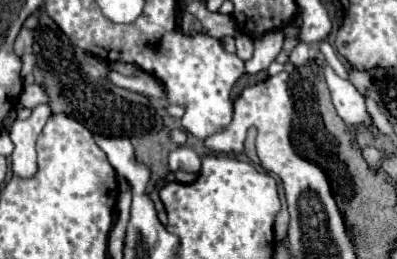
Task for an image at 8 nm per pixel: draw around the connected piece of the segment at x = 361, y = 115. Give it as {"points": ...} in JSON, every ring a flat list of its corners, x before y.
{"points":[[319,50,315,54,315,64,319,68,323,68,323,74,325,74,337,114,349,126,357,126,357,122,369,122,371,118,365,110,365,98,357,92,357,88,353,88,353,84,347,78,341,78,331,70,331,66,327,64,327,60,323,58,323,54]]}

